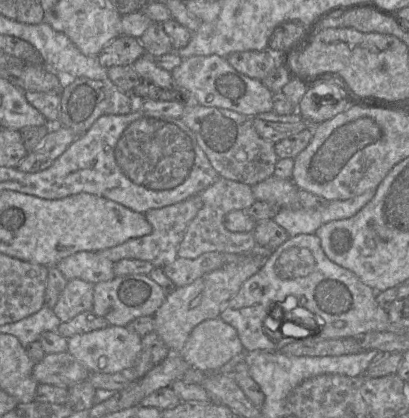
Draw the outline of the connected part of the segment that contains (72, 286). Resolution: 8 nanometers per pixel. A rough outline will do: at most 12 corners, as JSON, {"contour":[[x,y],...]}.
{"contour":[[67,281],[52,309],[61,322],[92,310],[94,285]]}

